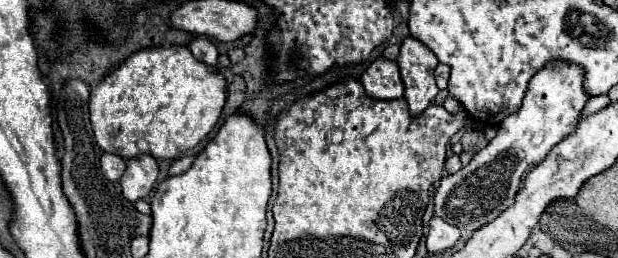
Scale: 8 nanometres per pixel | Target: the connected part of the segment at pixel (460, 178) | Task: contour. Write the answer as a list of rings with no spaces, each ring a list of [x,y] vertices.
[[[556,61],[556,65],[540,69],[528,87],[520,111],[500,123],[496,137],[484,149],[476,151],[466,167],[442,179],[434,195],[434,215],[466,231],[476,231],[488,221],[494,221],[512,205],[522,177],[576,129],[586,101],[588,95],[584,93],[580,69],[576,69],[576,65],[560,65],[560,61]]]

